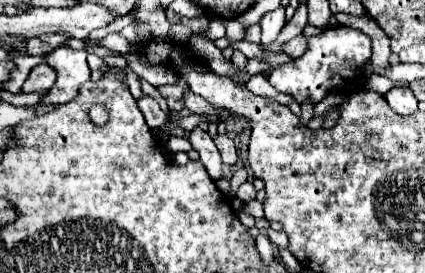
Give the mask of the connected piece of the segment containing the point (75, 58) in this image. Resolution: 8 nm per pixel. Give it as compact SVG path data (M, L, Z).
M68 46L56 48L48 54L48 64L56 68L58 80L42 104L64 104L76 98L80 86L90 80L90 68L86 64L86 50L72 50Z

